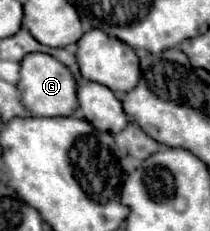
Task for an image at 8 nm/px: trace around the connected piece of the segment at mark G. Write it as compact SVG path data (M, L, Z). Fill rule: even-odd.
M28 54L20 62L18 90L22 94L26 110L30 110L34 116L72 116L74 110L78 108L76 82L70 70L48 54Z

